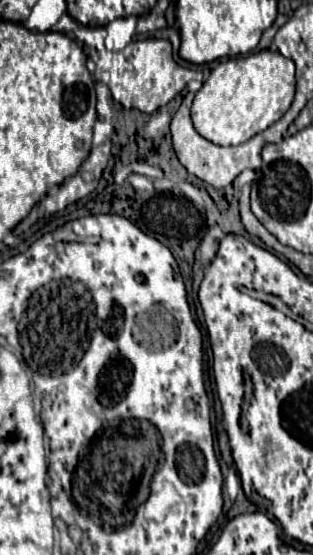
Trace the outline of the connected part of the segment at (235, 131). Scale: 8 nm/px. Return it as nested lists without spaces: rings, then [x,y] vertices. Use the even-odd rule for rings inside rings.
[[[264,49],[264,51],[252,53],[252,55],[246,55],[246,57],[226,59],[222,63],[218,63],[216,69],[212,69],[210,77],[206,79],[202,89],[196,93],[194,105],[192,105],[192,123],[204,139],[208,139],[216,145],[246,143],[250,137],[268,129],[272,123],[276,123],[288,111],[288,107],[294,99],[294,83],[296,83],[294,61],[282,57],[278,51]]]

